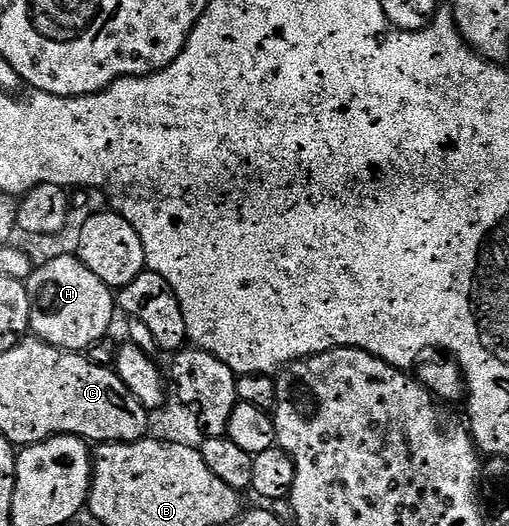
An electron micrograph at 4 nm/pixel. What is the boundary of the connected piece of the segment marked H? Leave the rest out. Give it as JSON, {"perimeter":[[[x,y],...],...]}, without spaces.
{"perimeter":[[[56,256],[44,265],[33,267],[27,280],[30,306],[31,335],[35,339],[46,342],[52,348],[60,348],[63,352],[87,353],[94,342],[105,339],[109,335],[108,327],[112,324],[112,315],[117,315],[118,300],[113,289],[107,288],[93,274],[79,256]]]}

